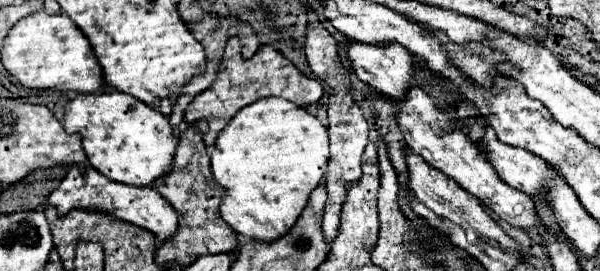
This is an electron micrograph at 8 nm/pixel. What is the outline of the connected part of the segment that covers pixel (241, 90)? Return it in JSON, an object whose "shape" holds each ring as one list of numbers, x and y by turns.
{"shape":[[231,38,225,48,221,68,219,68,215,82,207,90,203,90,203,94,195,96,195,100,187,106,185,122,193,124,193,122,205,118,209,122,209,132,205,134,205,144,213,146,217,134,227,126,227,122,241,108,245,108,261,98,267,98,267,96,281,96,289,102,295,102,297,106,309,106,309,104,319,102,319,98,323,96,323,86,319,80,311,80,311,78,303,76,281,52,277,52,271,46,261,46,253,58,243,60,239,38]]}

